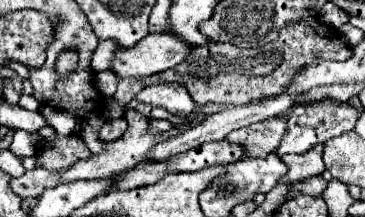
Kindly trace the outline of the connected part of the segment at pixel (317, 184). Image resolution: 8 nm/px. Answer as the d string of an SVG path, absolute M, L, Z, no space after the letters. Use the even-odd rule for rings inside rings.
M318 175L318 177L310 177L310 179L306 179L306 181L296 183L296 185L290 189L286 201L288 201L288 199L294 199L294 197L298 197L298 195L320 197L324 189L326 189L326 181L324 181L324 177L320 177L320 175Z

